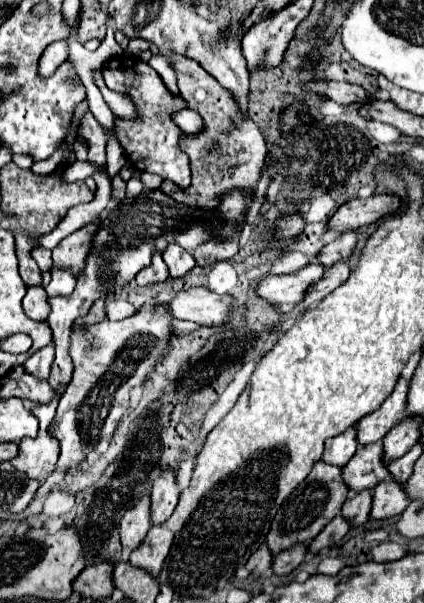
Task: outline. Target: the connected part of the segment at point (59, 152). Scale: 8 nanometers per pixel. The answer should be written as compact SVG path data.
M63 142L46 160L38 161L30 168L36 175L50 174L61 164L63 154L65 152L66 143Z

